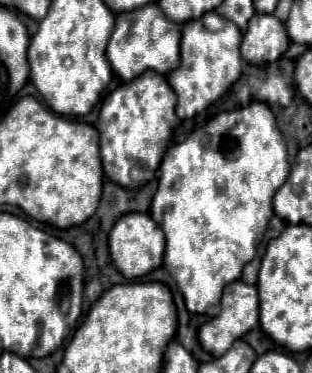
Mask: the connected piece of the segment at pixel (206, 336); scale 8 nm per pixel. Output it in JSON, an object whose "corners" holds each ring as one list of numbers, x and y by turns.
{"corners":[[241,280,231,282,229,286,225,286,223,290,223,298,221,298,221,314,211,318,207,324,203,324,199,328,199,344,205,352,209,352,211,356,223,356,231,344,241,338,243,334,247,334,249,330,253,330,259,322,259,300,257,300,257,288,249,286]]}

